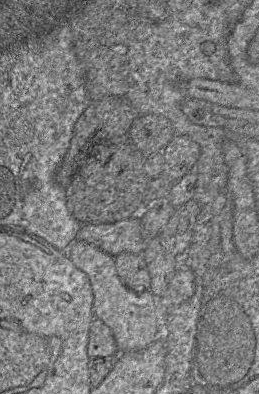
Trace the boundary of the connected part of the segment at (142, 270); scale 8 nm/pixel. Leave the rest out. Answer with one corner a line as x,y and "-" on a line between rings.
121,253
115,258
115,267
124,285
134,292
150,290
151,278
142,254

